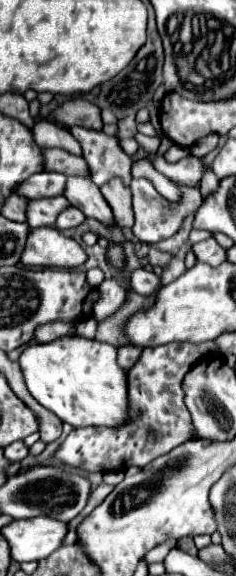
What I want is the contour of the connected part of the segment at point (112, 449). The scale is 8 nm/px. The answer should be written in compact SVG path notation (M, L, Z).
M168 343L142 349L140 359L128 371L128 421L122 427L78 427L56 449L54 459L84 471L124 471L132 465L142 467L150 459L164 455L194 437L194 425L184 405L180 383L198 359L220 353L216 343Z

